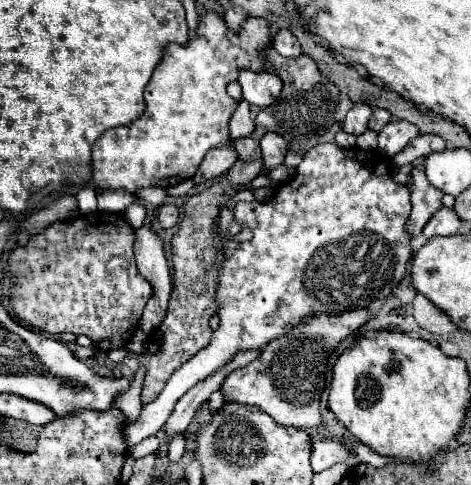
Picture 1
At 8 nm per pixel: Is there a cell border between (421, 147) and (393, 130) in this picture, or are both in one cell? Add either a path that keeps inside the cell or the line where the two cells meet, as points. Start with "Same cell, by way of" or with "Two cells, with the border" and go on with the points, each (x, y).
Two cells, with the border (392, 159), (420, 134)

